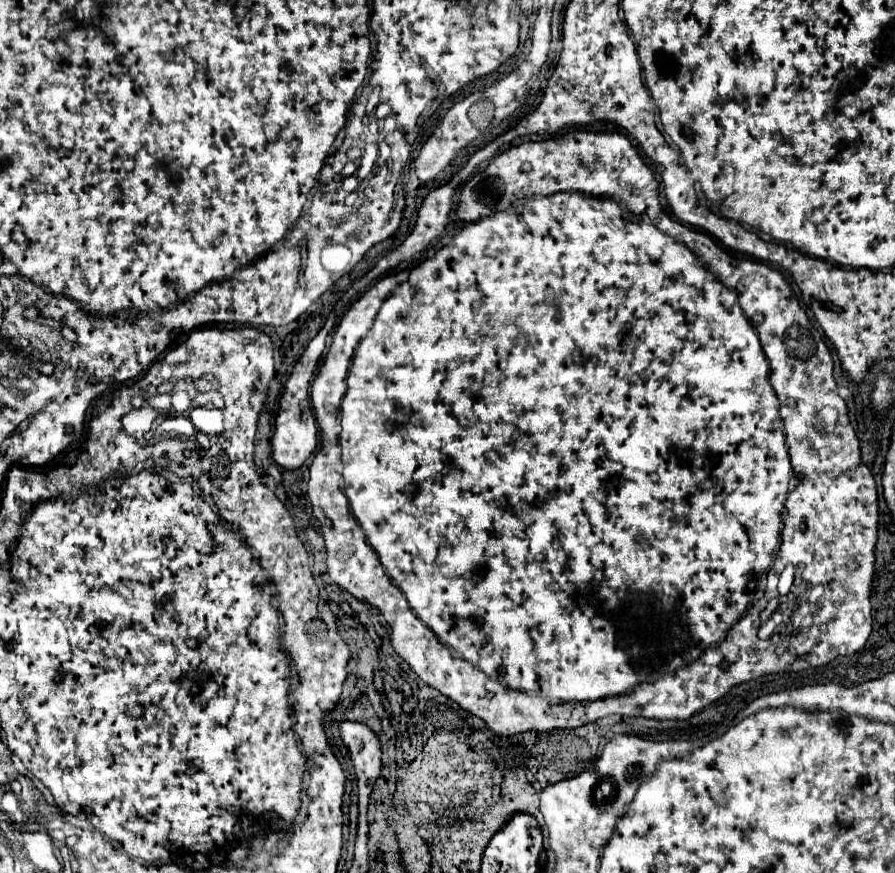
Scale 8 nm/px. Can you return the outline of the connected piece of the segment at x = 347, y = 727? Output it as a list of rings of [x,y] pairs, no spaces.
[[[341,723],[341,739],[349,747],[355,763],[359,789],[373,791],[375,781],[381,777],[381,741],[379,735],[365,723]]]

